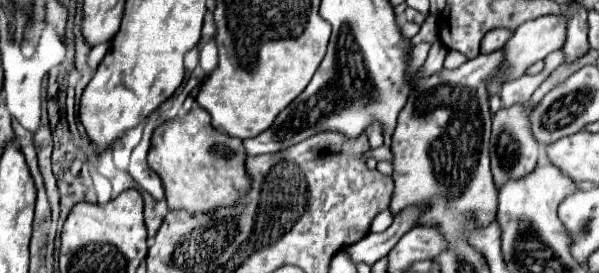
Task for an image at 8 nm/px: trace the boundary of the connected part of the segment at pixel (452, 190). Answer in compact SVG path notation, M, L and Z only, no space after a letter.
M500 52L480 54L456 70L442 68L422 80L408 96L390 146L394 152L392 214L398 214L408 204L430 204L432 208L422 214L418 224L438 224L446 236L460 232L464 212L472 212L478 224L494 220L498 190L492 182L488 160L492 118L486 80L496 74L502 62Z

